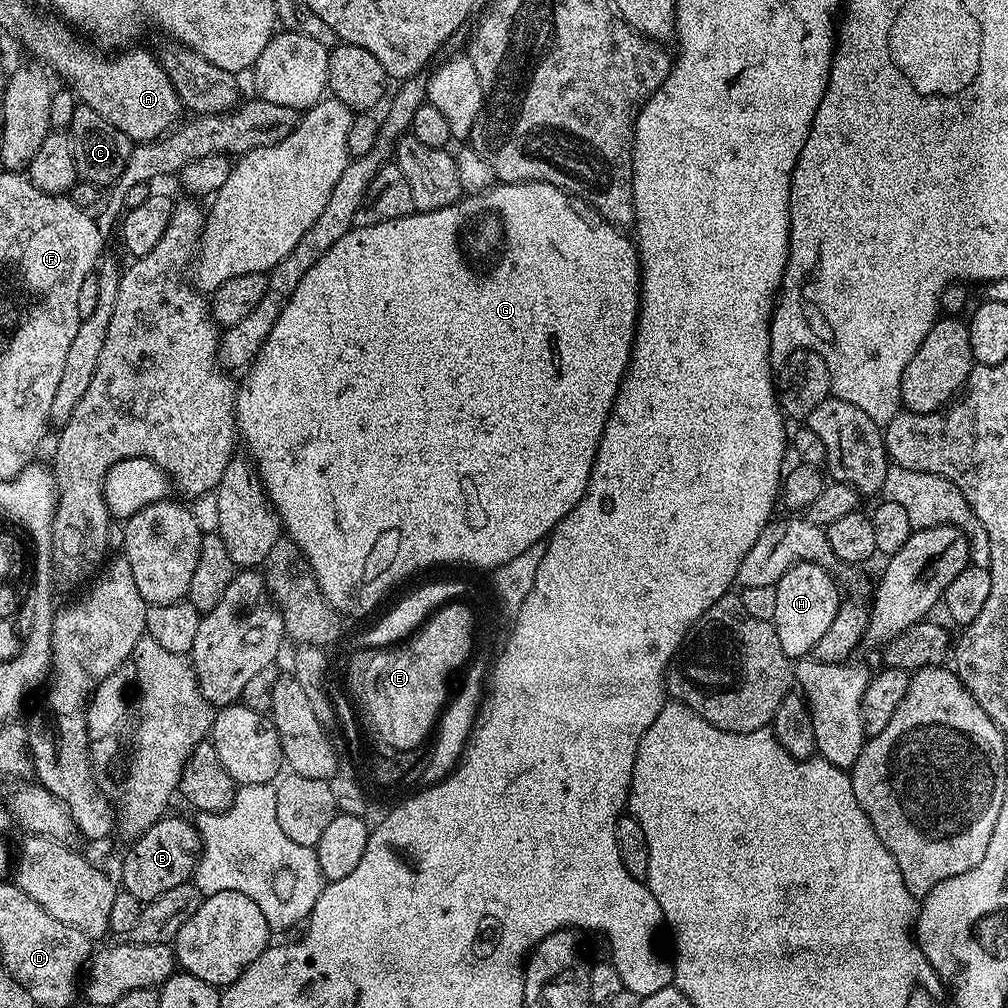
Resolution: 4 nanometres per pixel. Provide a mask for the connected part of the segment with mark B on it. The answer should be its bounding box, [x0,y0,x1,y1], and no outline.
[119,815,200,902]

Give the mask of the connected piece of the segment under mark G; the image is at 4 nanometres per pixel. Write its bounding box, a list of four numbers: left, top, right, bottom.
[236,180,640,617]

